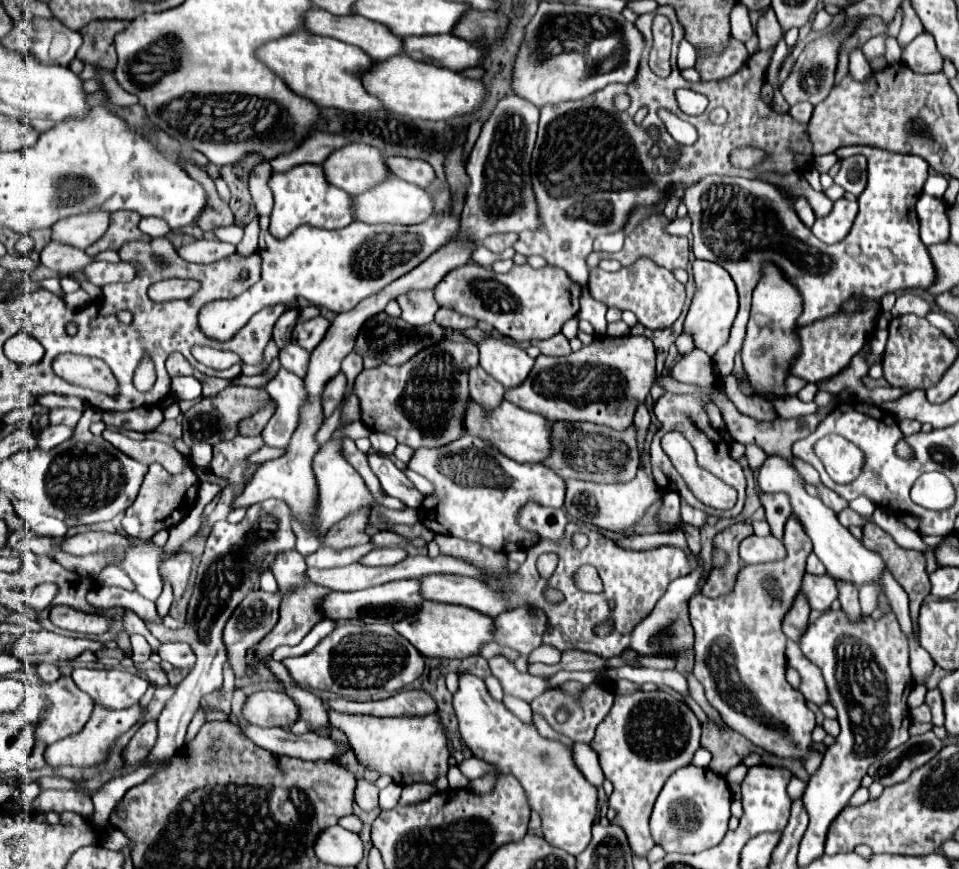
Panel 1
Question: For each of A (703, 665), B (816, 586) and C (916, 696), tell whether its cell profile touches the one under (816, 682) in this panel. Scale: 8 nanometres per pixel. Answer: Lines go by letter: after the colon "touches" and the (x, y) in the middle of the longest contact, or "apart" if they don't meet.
A: touches (805, 697)
B: apart
C: apart

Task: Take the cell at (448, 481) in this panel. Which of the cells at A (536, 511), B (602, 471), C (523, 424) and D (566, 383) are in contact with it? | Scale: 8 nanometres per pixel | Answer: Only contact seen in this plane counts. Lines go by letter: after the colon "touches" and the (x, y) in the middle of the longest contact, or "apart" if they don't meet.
A: touches (537, 504)
B: touches (552, 471)
C: touches (500, 450)
D: apart

